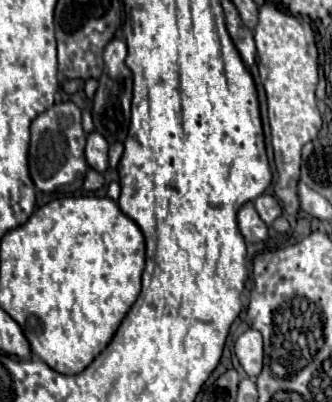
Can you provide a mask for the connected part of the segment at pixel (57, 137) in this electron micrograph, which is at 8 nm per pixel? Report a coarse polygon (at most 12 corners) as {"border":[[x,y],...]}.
{"border":[[54,104],[30,126],[30,176],[76,192],[88,164],[80,108]]}

